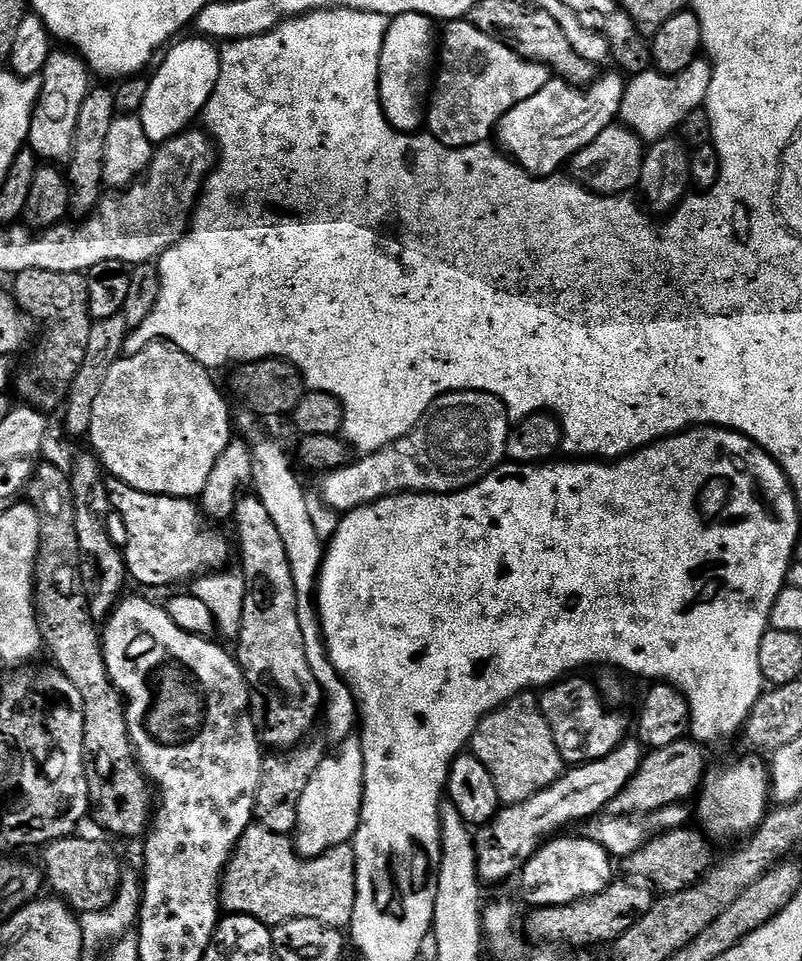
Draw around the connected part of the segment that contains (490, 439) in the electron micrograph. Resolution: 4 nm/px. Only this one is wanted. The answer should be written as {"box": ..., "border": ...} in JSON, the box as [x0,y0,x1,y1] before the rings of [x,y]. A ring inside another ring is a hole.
{"box":[320,392,510,514],"border":[[[451,392],[445,396],[439,396],[434,403],[426,410],[426,414],[416,423],[415,426],[402,438],[398,438],[394,443],[388,444],[382,450],[377,452],[369,452],[359,457],[360,461],[349,462],[343,468],[336,472],[327,473],[323,477],[324,480],[320,484],[320,492],[324,495],[324,500],[333,508],[337,514],[352,512],[356,508],[360,508],[363,504],[372,504],[375,500],[380,500],[383,496],[399,496],[402,492],[460,492],[464,488],[474,486],[483,478],[489,476],[493,468],[499,468],[505,459],[504,451],[508,445],[508,433],[510,431],[510,421],[506,406],[494,394],[486,394],[485,392]]]}

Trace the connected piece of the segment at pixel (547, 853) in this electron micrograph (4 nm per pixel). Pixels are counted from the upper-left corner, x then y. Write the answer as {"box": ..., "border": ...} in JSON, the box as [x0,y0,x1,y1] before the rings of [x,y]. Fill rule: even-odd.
{"box":[518,834,614,908],"border":[[[584,834],[563,836],[541,844],[518,873],[520,892],[532,908],[573,904],[606,890],[606,886],[613,883],[614,860],[605,848],[598,846],[598,842],[588,839]],[[560,838],[561,840],[556,840]]]}

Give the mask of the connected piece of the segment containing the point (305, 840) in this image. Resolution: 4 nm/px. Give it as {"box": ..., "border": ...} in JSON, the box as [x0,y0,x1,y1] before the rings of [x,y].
{"box":[294,738,364,858],"border":[[[349,738],[339,745],[338,750],[333,754],[325,755],[324,760],[314,770],[314,774],[306,782],[306,790],[302,790],[302,798],[296,803],[296,831],[294,833],[294,847],[301,856],[307,858],[310,856],[321,856],[326,850],[330,850],[339,844],[347,844],[355,837],[356,827],[360,825],[360,807],[364,804],[364,746],[359,739]]]}

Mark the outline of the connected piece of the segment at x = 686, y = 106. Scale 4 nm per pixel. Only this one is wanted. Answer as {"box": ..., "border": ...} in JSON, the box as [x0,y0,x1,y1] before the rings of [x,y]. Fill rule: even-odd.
{"box":[619,58,712,142],"border":[[[698,58],[676,76],[667,76],[655,70],[640,72],[627,81],[619,119],[635,130],[645,142],[673,135],[677,131],[675,128],[679,129],[693,112],[705,107],[703,104],[708,100],[711,81],[712,65],[704,58]]]}

